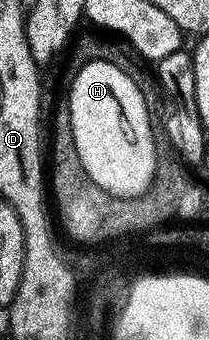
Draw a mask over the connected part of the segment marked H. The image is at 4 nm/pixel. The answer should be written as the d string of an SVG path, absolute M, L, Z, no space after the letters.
M90 60L78 73L72 75L73 83L69 86L69 127L73 130L75 148L87 176L99 188L103 188L116 198L138 198L153 185L157 177L159 149L153 139L153 126L149 123L149 106L145 103L142 87L127 76L115 64L100 60Z

